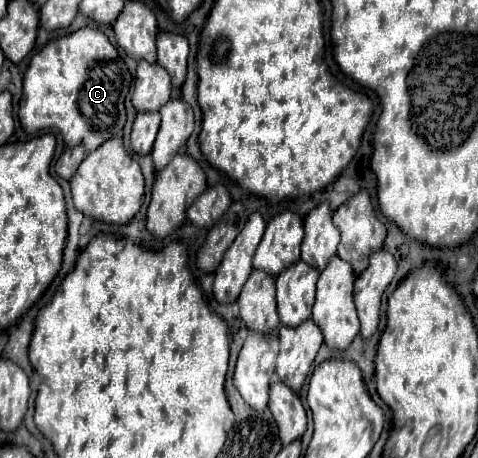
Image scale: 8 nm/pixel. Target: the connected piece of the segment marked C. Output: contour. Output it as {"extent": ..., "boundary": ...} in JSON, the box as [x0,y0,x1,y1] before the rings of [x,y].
{"extent":[18,28,132,152],"boundary":[[[80,28],[72,34],[48,42],[32,56],[24,74],[18,118],[28,134],[38,130],[58,130],[68,148],[84,146],[86,152],[96,150],[106,140],[122,134],[126,124],[124,98],[132,76],[118,56],[118,50],[96,28]]]}

